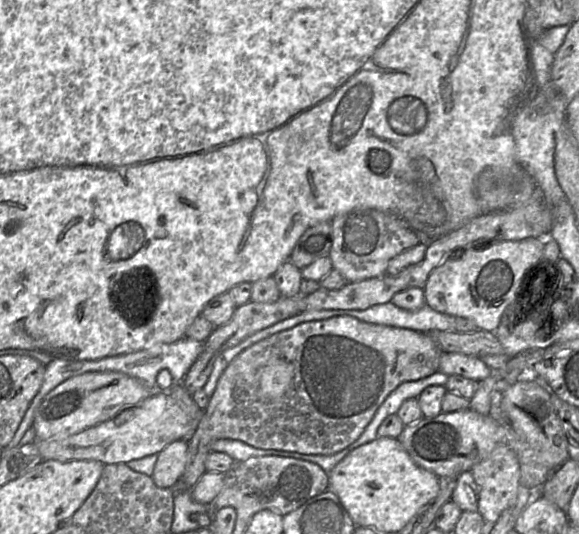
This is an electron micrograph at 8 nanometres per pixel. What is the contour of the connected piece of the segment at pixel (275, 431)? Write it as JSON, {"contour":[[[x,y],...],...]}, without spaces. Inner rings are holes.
{"contour":[[[343,315],[334,316],[328,319],[307,321],[298,324],[290,329],[275,333],[243,350],[239,353],[226,367],[220,376],[209,404],[195,424],[192,435],[189,437],[188,458],[182,482],[185,490],[191,490],[199,481],[201,476],[206,473],[205,460],[210,453],[210,446],[213,442],[220,439],[231,439],[244,442],[258,449],[274,449],[298,452],[305,455],[332,455],[340,452],[356,441],[369,425],[377,410],[384,400],[393,392],[400,384],[407,381],[416,381],[432,375],[438,371],[439,359],[442,351],[435,344],[429,334],[386,325],[378,325],[360,321],[354,317]],[[271,358],[279,358],[289,362],[293,367],[293,378],[287,392],[278,400],[268,401],[259,390],[259,378],[261,369],[268,363]]]}

